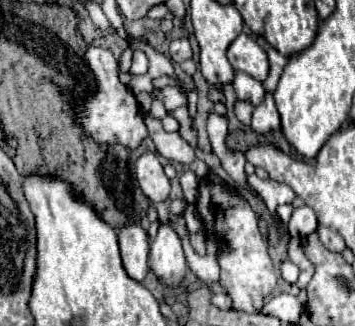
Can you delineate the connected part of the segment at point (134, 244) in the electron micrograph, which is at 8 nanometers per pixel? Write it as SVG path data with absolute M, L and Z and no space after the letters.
M141 224L121 226L121 228L117 228L117 234L119 234L119 248L121 248L123 266L133 280L141 282L149 270L147 234Z

